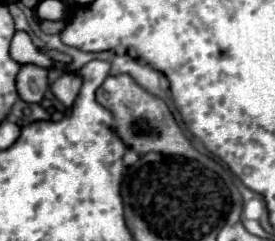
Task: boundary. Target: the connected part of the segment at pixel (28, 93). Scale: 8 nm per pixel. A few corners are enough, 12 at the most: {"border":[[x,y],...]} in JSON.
{"border":[[22,65],[16,89],[26,103],[40,103],[48,89],[48,69]]}

